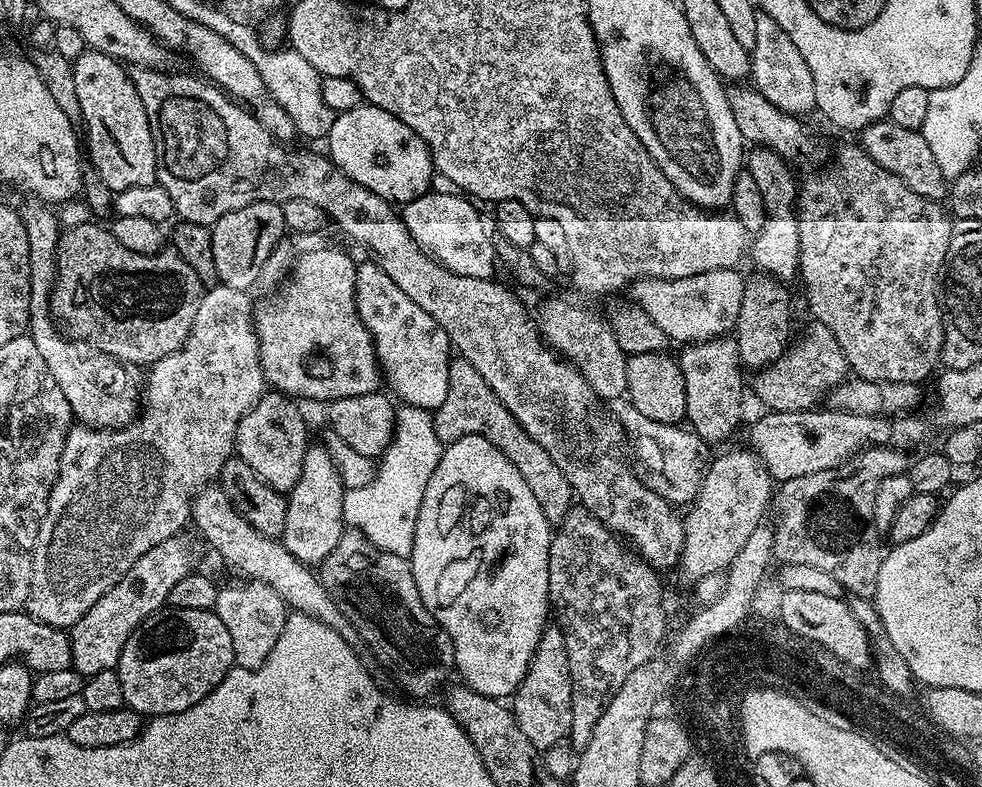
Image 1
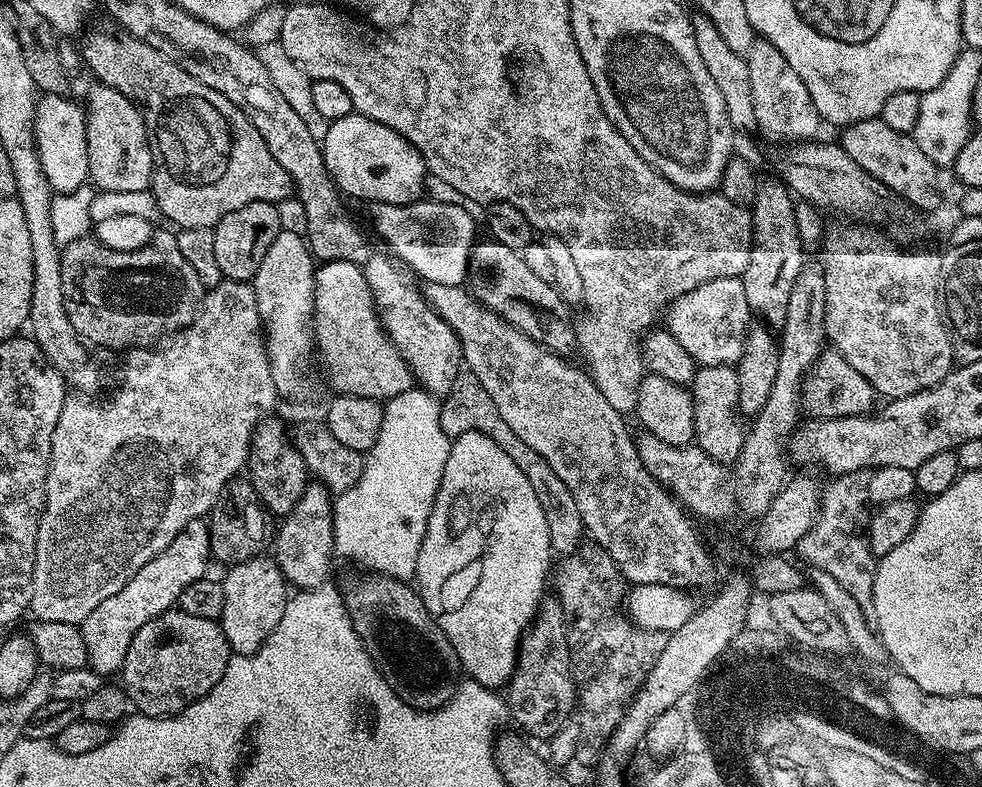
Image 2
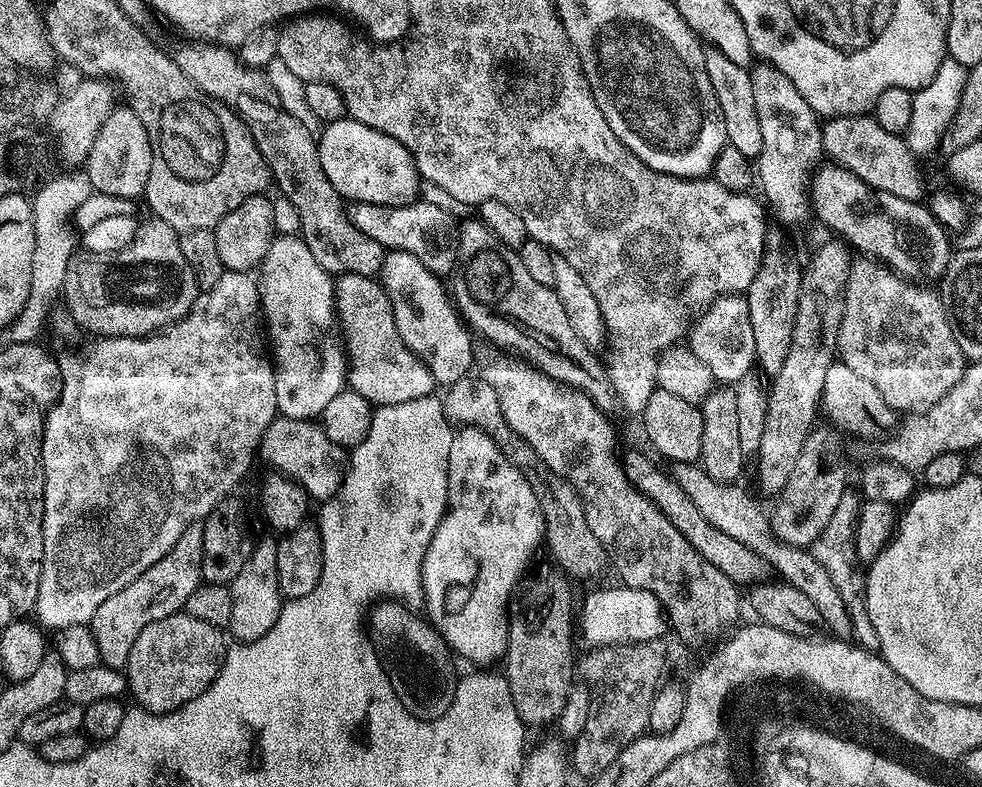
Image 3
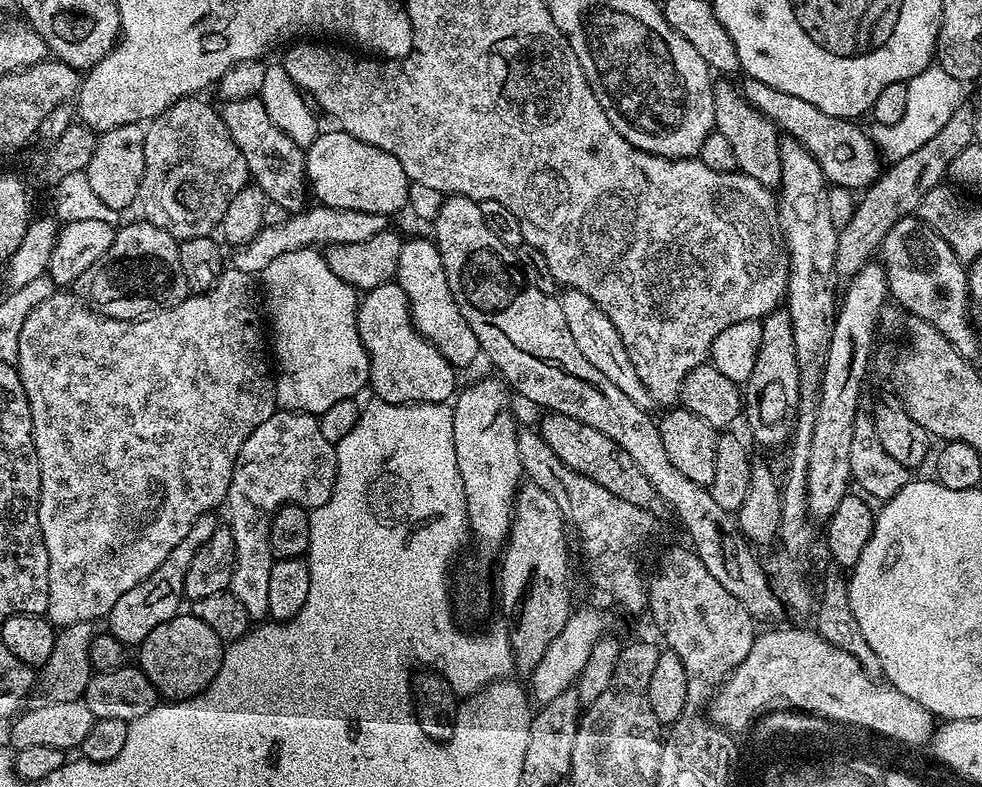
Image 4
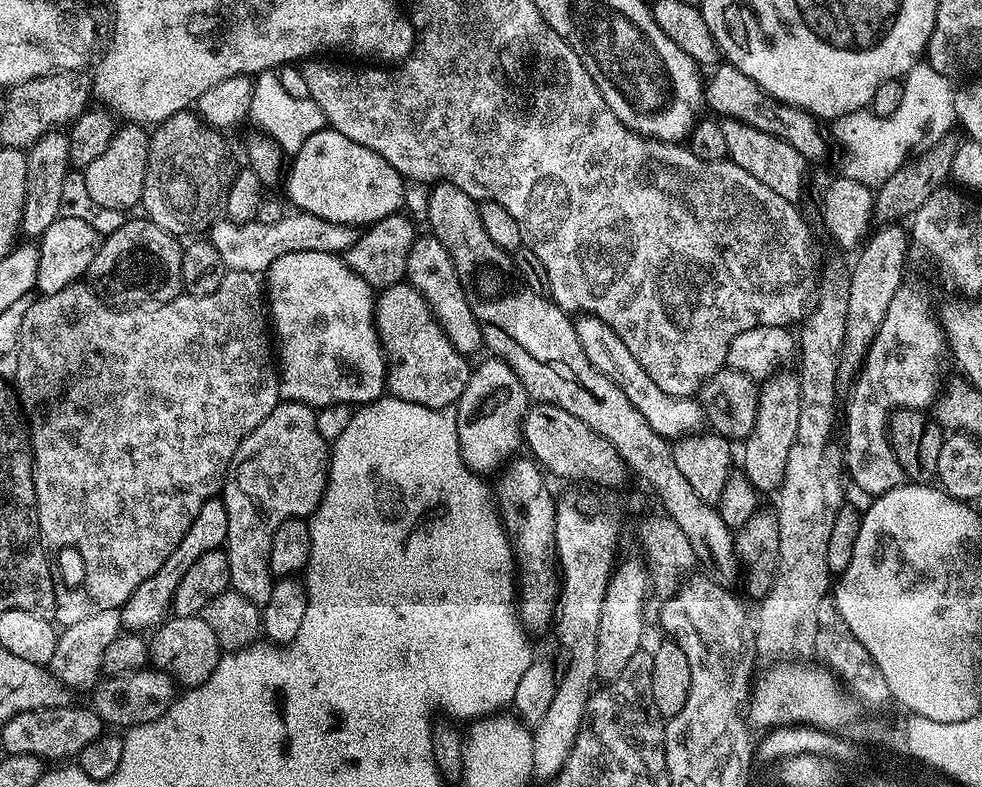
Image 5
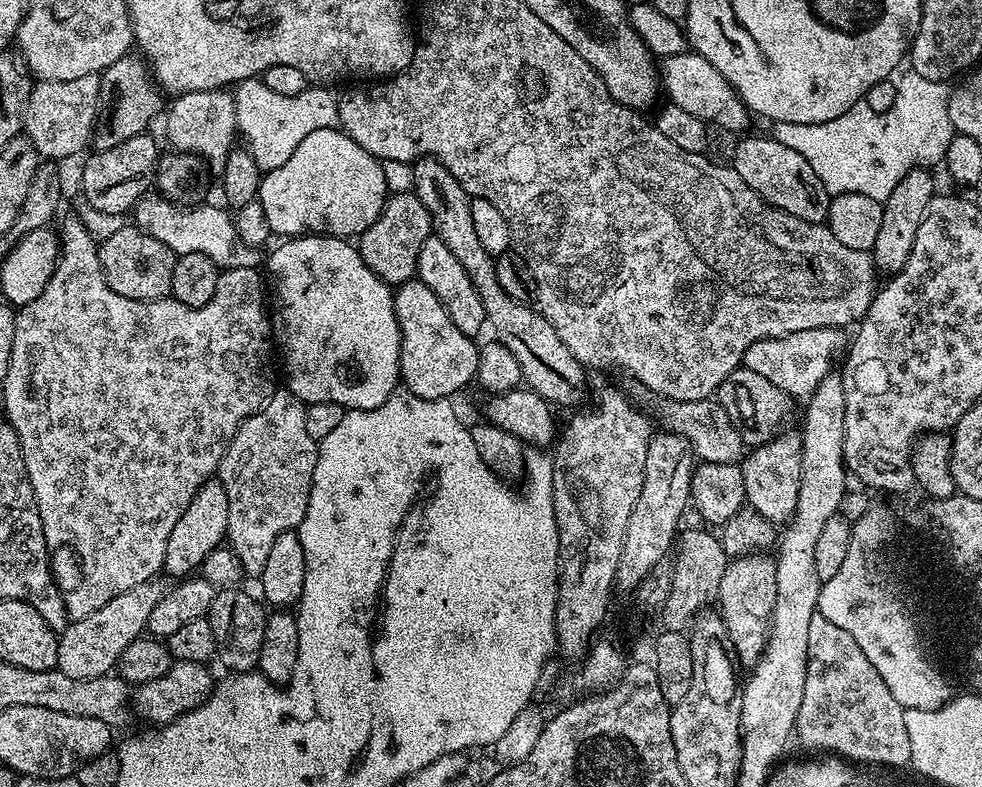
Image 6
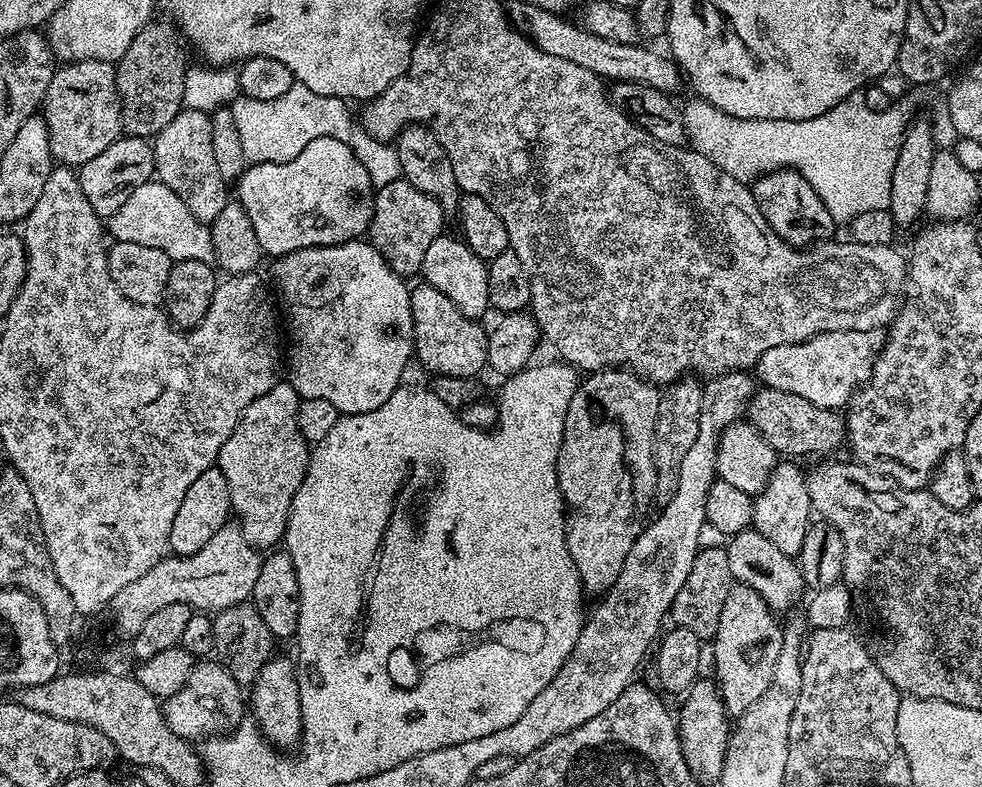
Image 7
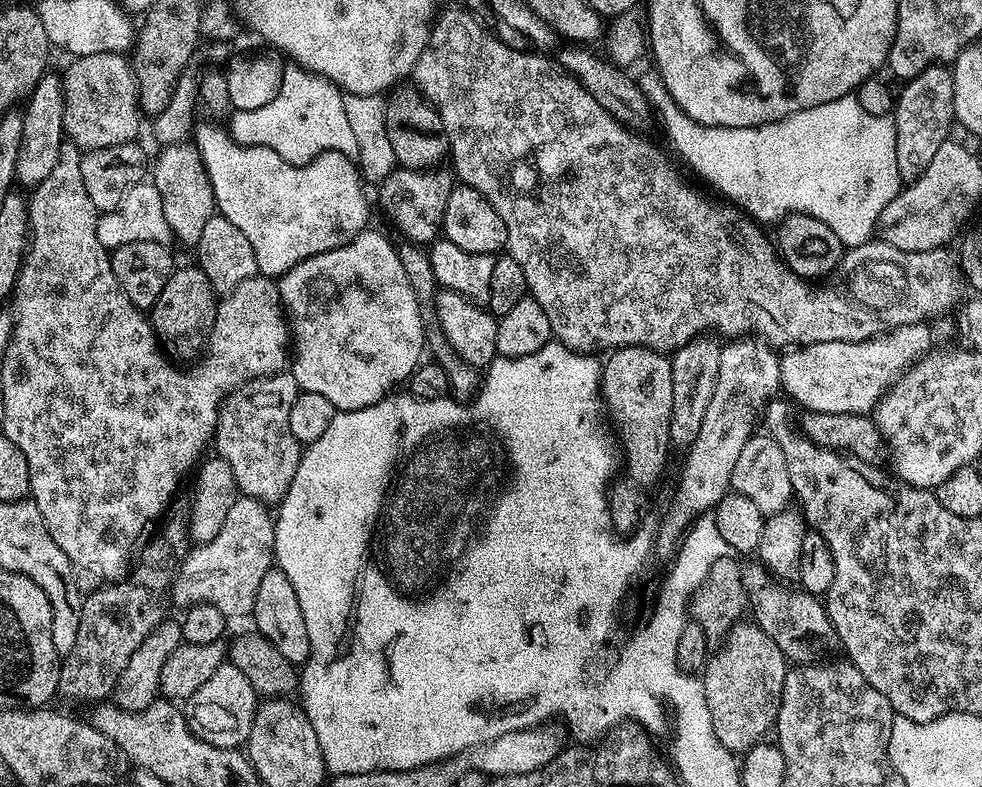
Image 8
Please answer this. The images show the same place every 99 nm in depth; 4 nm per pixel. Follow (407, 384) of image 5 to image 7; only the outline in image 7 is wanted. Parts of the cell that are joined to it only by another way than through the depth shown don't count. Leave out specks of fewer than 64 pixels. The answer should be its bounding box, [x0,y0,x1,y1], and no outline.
[410,282,488,377]

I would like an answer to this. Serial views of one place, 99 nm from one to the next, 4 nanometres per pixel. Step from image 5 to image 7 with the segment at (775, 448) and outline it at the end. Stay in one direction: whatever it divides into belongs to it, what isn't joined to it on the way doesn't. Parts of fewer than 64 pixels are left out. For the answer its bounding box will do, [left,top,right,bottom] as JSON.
[752,462,814,558]

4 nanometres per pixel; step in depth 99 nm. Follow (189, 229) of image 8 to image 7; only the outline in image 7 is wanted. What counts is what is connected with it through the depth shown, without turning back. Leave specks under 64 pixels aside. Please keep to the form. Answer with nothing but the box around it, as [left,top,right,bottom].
[152,108,230,222]

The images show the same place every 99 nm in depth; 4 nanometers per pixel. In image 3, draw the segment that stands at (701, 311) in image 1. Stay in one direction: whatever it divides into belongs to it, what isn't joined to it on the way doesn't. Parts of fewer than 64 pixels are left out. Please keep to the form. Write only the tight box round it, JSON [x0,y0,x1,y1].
[690,295,756,385]

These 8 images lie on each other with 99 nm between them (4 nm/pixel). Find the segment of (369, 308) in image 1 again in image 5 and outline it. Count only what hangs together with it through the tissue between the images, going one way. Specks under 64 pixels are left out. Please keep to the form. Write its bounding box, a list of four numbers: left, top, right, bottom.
[407,234,484,357]

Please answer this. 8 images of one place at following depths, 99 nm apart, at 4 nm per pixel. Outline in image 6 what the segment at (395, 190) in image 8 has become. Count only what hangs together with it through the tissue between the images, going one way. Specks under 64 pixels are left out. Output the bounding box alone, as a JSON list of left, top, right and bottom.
[364,191,433,286]

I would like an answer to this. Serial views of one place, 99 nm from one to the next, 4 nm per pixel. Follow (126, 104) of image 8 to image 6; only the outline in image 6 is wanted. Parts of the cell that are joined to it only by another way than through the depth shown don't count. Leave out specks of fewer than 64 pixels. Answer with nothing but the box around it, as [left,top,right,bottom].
[22,74,102,162]

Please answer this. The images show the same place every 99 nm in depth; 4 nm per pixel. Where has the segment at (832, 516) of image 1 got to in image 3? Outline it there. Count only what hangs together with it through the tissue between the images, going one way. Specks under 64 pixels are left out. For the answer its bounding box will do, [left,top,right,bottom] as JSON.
[810,491,880,654]

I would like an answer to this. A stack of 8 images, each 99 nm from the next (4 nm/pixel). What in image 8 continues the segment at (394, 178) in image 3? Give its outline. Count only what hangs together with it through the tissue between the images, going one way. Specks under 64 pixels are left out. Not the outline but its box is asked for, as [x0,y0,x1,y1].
[194,123,369,278]

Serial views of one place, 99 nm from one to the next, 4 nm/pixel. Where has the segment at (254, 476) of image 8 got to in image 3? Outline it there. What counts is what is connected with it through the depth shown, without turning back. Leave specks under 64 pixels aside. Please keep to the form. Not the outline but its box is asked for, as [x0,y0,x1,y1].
[227,415,346,642]

